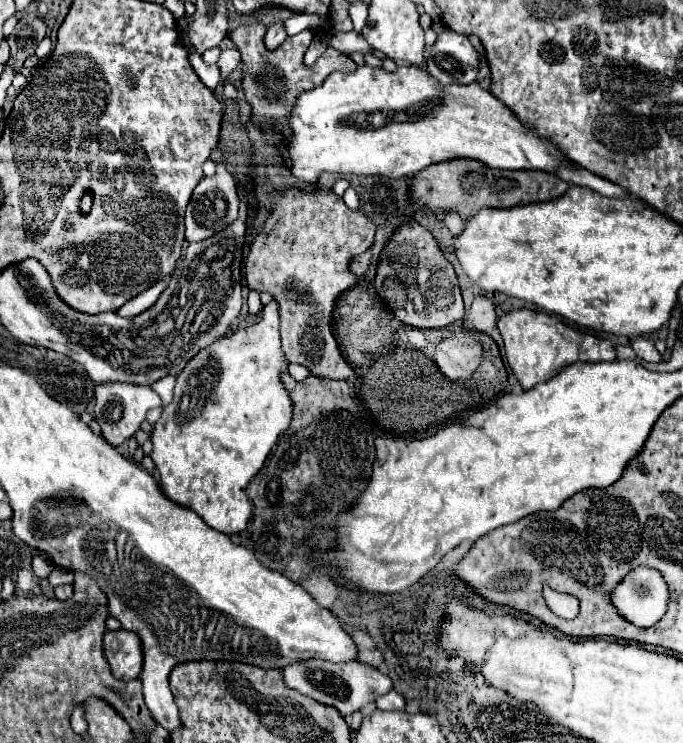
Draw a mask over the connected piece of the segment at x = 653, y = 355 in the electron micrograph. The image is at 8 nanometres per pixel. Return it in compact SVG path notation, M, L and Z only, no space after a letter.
M639 337L637 341L631 343L631 347L635 349L635 353L637 353L643 361L649 361L649 363L659 363L659 361L661 361L661 353L655 349L653 341L649 341L649 339Z

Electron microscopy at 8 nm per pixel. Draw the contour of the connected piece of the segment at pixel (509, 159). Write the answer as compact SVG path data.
M445 29L437 37L427 63L429 73L437 81L427 71L415 69L411 65L399 65L393 73L387 73L383 67L363 65L353 73L331 73L323 85L303 93L291 113L293 139L289 143L289 157L293 163L293 175L299 177L299 181L311 185L319 181L323 171L343 175L387 175L399 179L415 175L433 163L457 157L477 159L495 169L555 171L557 163L561 161L559 149L535 133L529 133L529 129L525 129L519 119L511 115L507 105L475 83L481 65L481 53L469 43L465 35Z

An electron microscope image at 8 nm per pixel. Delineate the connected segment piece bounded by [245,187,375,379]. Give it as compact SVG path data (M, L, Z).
M289 187L285 193L271 199L269 217L251 243L249 257L245 261L245 277L251 289L271 293L281 307L283 333L281 345L285 357L291 363L301 363L311 369L313 375L325 379L349 379L353 375L351 365L343 359L339 343L333 335L333 311L341 293L355 287L361 277L351 273L351 259L361 255L373 245L375 225L373 221L357 211L351 211L345 201L333 193L333 189L303 191Z

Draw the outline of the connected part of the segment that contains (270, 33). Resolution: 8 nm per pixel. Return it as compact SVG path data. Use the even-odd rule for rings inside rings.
M277 21L275 25L271 25L271 27L267 29L265 45L267 45L267 49L277 49L285 39L287 39L287 31L285 31L285 27L283 27L283 21Z

